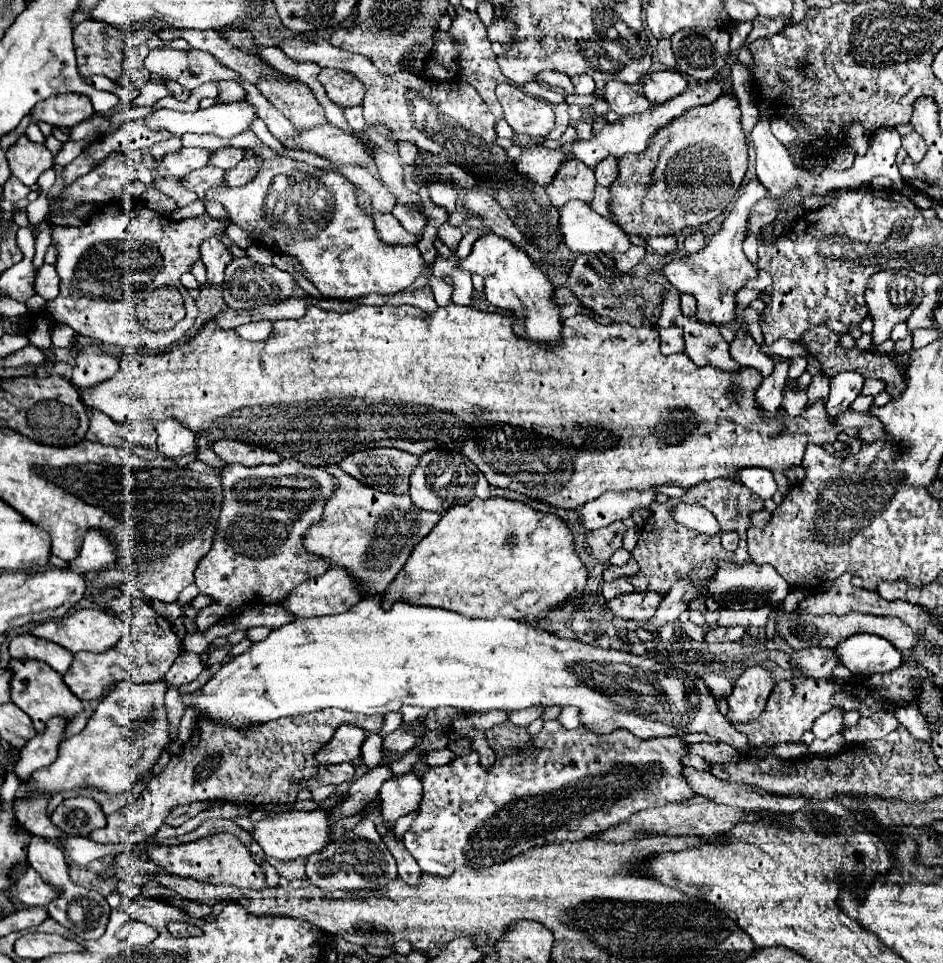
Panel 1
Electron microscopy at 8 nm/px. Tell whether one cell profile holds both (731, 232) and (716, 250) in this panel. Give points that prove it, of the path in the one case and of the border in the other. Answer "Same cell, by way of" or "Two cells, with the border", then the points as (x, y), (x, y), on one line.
Same cell, by way of (724, 241)

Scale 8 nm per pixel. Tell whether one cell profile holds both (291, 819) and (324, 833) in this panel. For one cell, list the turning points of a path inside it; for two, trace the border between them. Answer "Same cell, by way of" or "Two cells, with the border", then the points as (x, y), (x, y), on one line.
Same cell, by way of (312, 828)

